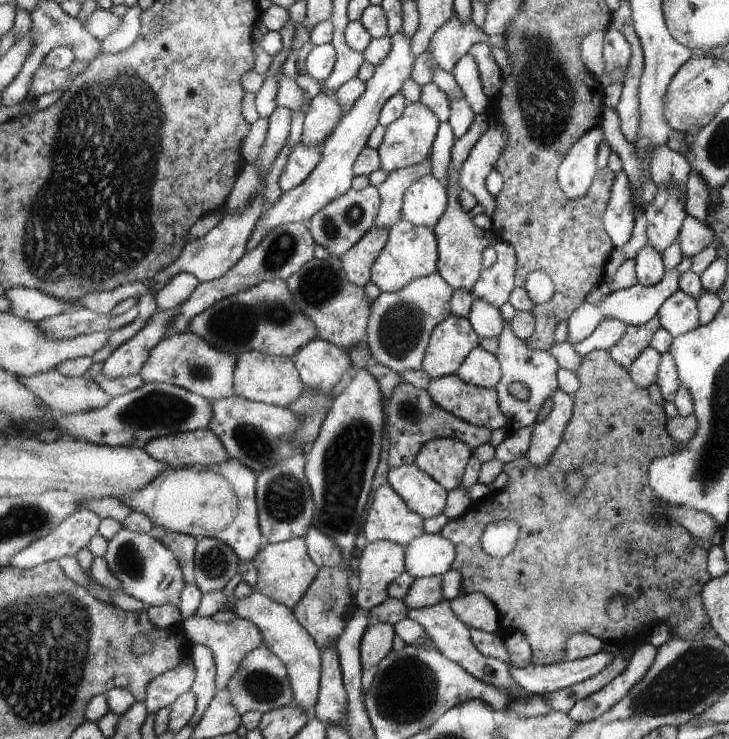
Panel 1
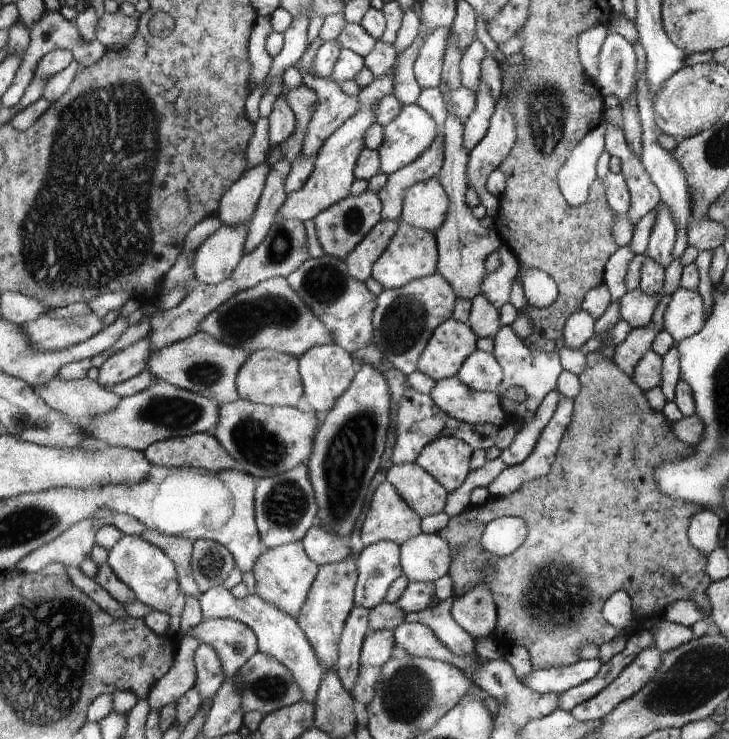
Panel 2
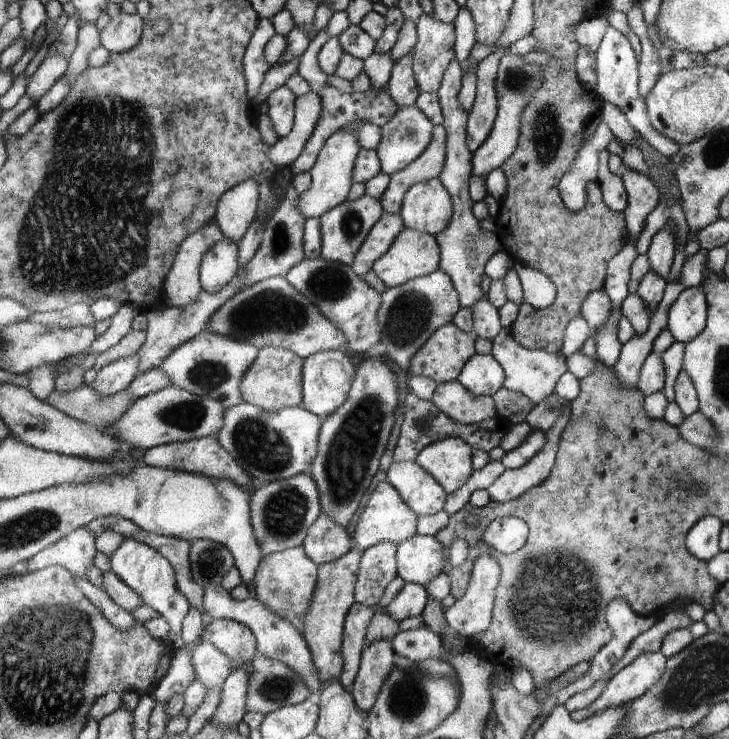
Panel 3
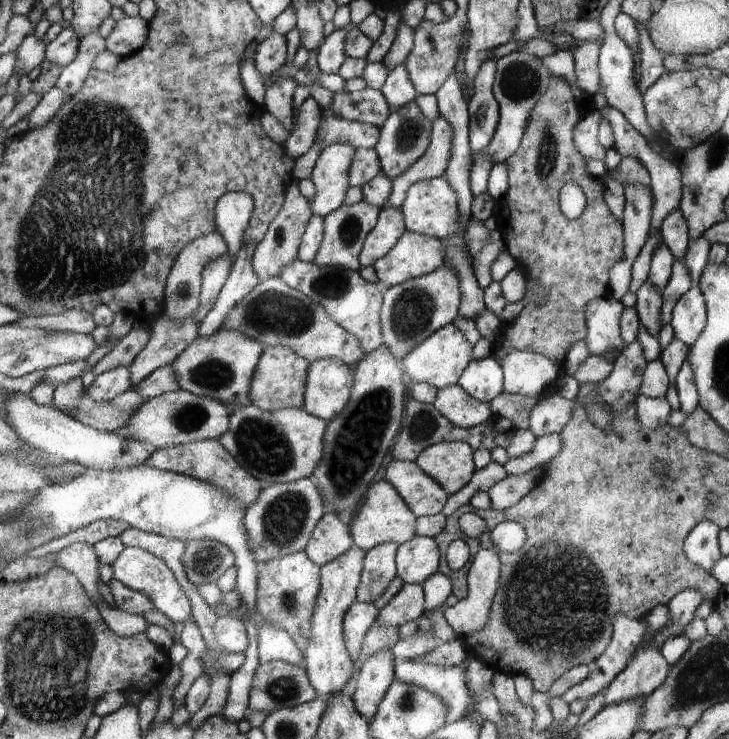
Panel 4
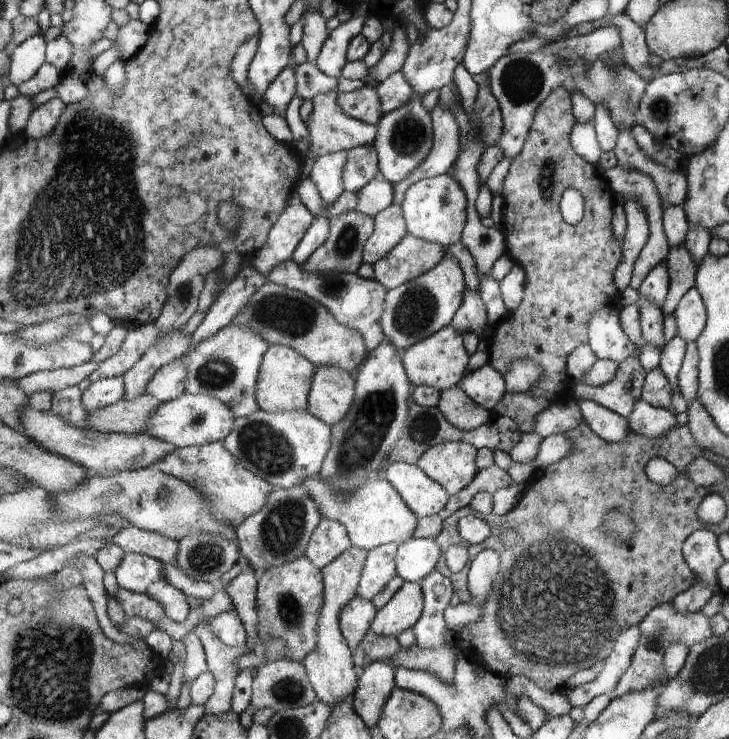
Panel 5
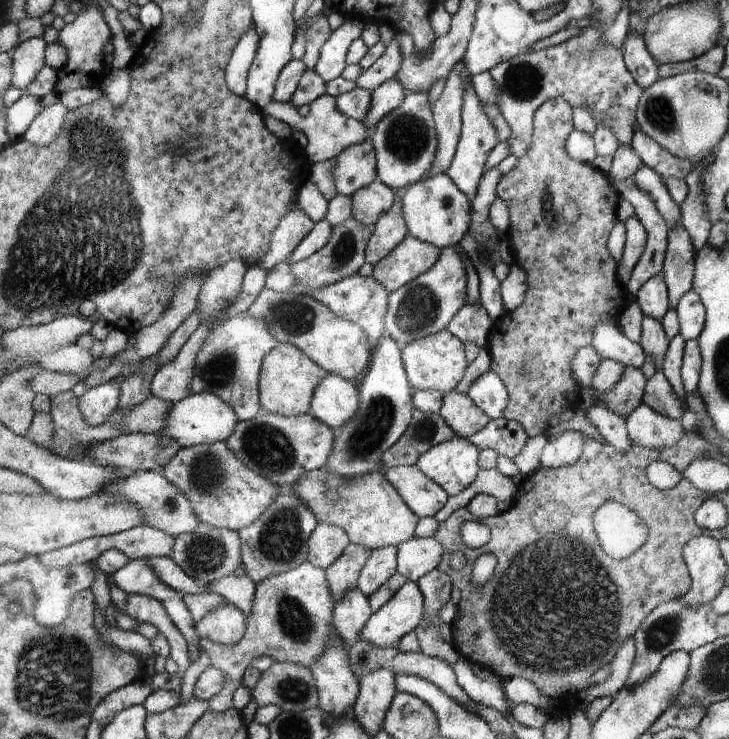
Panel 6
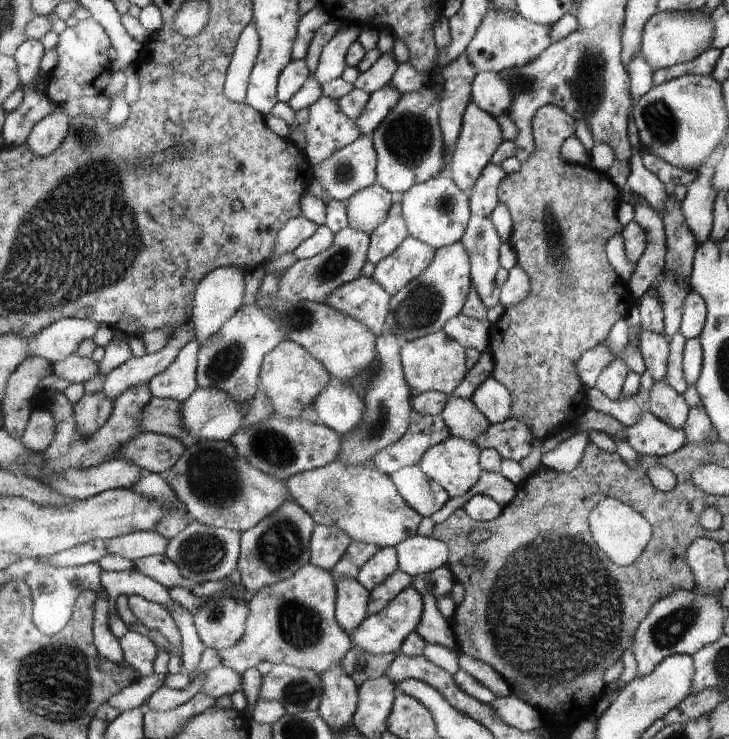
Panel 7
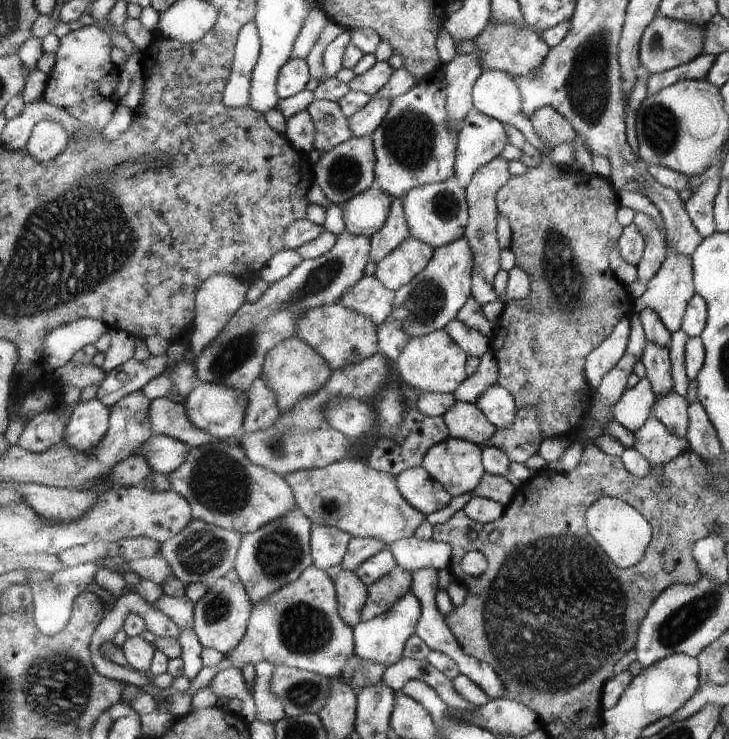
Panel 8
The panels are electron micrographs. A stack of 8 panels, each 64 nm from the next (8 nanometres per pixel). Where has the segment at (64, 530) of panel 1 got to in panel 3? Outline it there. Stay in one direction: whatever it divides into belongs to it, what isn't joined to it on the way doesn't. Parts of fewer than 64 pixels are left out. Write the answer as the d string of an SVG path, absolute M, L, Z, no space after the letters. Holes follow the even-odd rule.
M85 527L71 532L49 548L39 551L39 554L30 558L29 568L31 571L39 572L51 565L59 565L83 580L90 580L89 572L91 566L94 566L93 558L95 558L95 538Z

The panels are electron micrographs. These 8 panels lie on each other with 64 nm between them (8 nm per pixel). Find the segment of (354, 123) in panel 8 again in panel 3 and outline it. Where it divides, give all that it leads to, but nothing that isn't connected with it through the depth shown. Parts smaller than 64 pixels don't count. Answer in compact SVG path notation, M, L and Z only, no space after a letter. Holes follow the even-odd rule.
M414 51L395 63L391 80L385 88L400 107L415 105L422 93L413 72L413 56L415 56Z

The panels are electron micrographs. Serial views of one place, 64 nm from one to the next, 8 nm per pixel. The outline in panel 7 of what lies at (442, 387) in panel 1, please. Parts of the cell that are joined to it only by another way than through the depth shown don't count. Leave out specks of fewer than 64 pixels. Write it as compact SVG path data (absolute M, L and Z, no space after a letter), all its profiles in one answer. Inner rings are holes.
M453 394L448 396L446 408L440 416L445 420L447 426L450 427L452 437L466 439L470 442L476 442L476 439L482 437L482 435L492 426L490 420L487 419L487 416L483 414L470 399L463 399L454 396Z

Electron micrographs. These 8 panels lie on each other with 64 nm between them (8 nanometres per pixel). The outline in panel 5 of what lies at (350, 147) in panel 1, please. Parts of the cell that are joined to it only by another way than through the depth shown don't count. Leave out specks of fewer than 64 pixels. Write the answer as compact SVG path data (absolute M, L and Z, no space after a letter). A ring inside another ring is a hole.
M347 152L327 154L316 160L309 178L316 182L323 198L323 212L327 213L345 192L343 170L347 164Z

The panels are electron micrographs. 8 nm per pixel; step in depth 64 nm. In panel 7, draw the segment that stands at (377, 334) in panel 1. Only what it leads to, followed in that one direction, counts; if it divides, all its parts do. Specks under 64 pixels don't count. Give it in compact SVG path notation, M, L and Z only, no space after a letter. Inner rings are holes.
M462 242L441 248L432 266L421 277L392 296L386 329L402 342L444 331L445 326L466 309L473 286L470 256Z

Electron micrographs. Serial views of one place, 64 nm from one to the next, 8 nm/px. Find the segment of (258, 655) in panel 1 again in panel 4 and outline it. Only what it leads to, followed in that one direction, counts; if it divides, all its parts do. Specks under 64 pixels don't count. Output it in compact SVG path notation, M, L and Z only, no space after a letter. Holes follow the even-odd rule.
M283 661L260 663L253 679L249 711L267 712L270 715L272 712L284 708L295 708L313 702L318 695L318 691L311 684L305 667Z

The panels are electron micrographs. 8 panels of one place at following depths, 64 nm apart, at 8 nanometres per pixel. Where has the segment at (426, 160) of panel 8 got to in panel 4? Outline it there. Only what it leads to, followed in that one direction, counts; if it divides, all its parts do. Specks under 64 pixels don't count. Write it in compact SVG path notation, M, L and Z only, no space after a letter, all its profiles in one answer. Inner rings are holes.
M416 101L393 109L387 122L380 128L380 138L377 146L382 172L391 180L405 174L416 162L419 162L432 143L432 122L423 114L422 107Z

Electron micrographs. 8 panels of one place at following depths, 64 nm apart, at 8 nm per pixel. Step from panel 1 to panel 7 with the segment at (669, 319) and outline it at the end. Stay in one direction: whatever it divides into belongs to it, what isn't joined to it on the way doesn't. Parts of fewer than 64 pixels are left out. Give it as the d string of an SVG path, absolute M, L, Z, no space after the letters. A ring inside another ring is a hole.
M688 292L680 305L679 333L683 338L698 338L705 328L706 306L703 300L693 292Z

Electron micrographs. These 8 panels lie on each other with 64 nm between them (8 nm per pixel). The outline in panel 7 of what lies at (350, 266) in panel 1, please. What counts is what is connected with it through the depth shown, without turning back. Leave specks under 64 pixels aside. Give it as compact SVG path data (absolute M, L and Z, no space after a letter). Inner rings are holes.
M401 203L393 204L388 218L370 236L368 262L376 266L394 254L395 250L398 250L399 246L402 246L403 242L410 237Z

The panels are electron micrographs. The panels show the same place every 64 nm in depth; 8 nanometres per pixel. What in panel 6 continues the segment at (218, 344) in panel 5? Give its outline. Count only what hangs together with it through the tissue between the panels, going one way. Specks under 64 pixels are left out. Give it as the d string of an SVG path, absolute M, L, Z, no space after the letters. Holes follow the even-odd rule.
M241 312L239 316L223 322L205 341L195 367L193 394L213 392L234 407L239 421L248 421L258 416L262 409L260 400L260 377L262 364L267 354L275 350L277 338L261 320L253 318L251 312Z

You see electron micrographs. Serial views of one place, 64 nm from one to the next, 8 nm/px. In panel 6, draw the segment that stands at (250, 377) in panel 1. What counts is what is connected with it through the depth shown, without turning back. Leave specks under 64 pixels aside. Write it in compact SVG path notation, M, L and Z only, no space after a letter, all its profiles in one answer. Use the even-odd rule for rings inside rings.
M279 342L262 364L260 377L260 400L262 408L281 416L299 416L311 413L315 390L319 382L327 378L328 373L321 366L315 364L303 350L293 344Z

